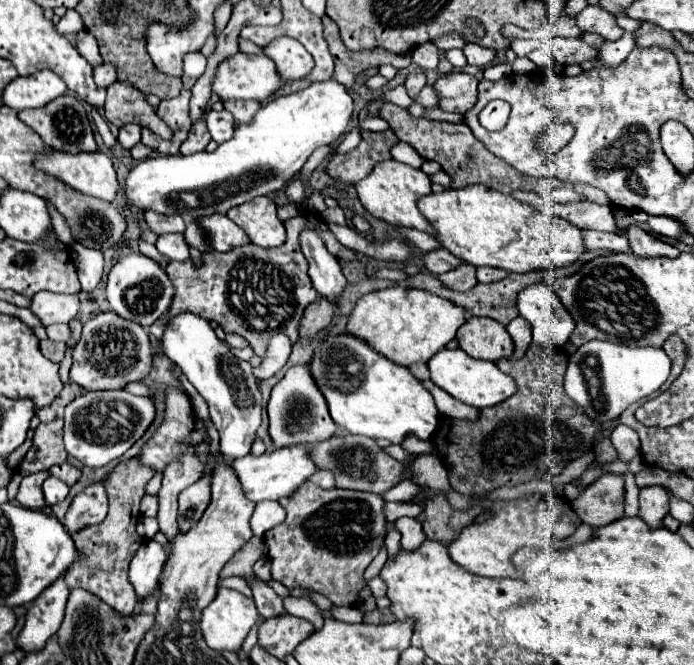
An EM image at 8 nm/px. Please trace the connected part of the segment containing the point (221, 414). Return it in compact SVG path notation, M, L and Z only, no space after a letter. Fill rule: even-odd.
M178 313L166 323L162 349L206 399L214 427L220 433L220 451L230 459L248 455L256 439L256 429L262 423L262 393L256 377L252 377L252 365L234 357L230 345L218 339L210 321L196 317L196 313Z

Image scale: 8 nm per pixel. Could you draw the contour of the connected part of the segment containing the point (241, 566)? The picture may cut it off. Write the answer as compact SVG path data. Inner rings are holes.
M252 537L226 565L220 572L220 578L232 577L232 575L240 575L244 577L246 581L252 581L254 579L254 573L252 573L252 565L266 555L266 547L264 547L264 541L258 539L258 537Z

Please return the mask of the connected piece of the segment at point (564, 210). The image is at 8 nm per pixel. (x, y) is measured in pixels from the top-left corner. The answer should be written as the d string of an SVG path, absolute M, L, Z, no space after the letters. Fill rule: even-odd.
M590 201L578 203L552 203L552 215L558 215L580 229L596 229L596 231L618 231L614 213L610 205L596 205Z

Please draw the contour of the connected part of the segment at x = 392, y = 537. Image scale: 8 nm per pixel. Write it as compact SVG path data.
M393 526L385 538L385 546L388 552L388 558L392 559L401 548L401 535Z

